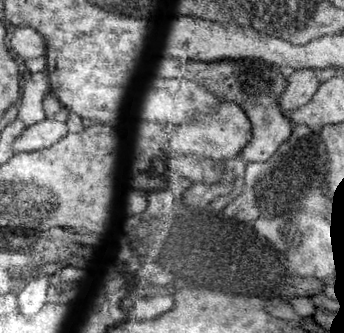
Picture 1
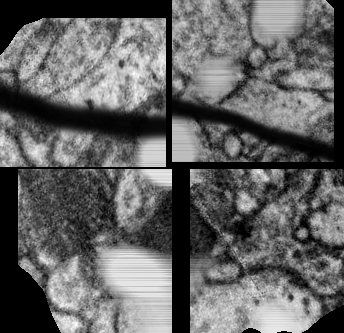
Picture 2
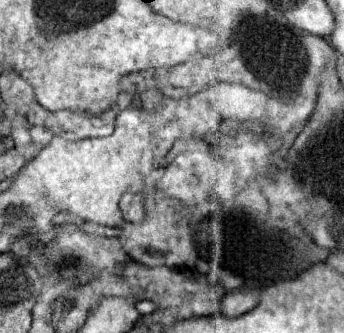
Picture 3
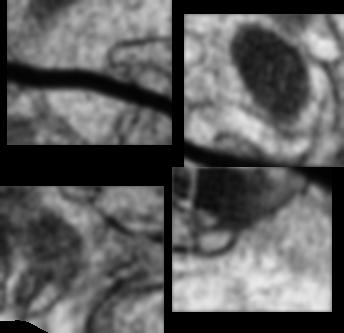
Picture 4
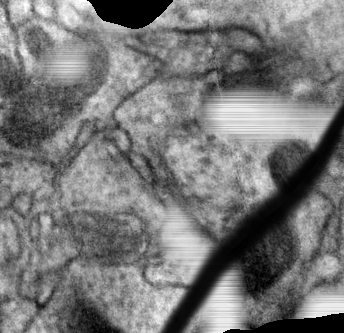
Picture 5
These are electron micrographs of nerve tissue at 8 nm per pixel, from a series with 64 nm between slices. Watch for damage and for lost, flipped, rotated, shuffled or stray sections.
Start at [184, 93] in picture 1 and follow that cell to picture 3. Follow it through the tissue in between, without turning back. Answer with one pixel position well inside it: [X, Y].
[236, 103]

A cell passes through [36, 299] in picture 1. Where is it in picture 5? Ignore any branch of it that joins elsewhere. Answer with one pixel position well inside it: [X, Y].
[19, 8]

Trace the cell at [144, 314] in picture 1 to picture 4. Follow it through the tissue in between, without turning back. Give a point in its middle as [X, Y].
[210, 241]

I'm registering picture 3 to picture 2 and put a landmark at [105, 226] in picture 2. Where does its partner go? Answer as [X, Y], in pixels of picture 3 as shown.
[305, 194]

